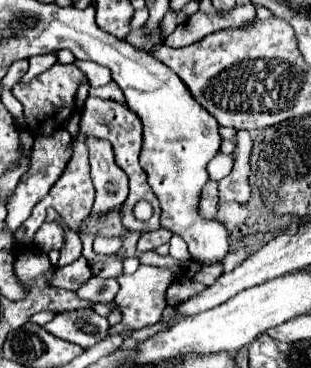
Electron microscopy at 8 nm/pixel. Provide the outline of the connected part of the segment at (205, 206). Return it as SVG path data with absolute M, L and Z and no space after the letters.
M208 180L201 193L199 204L200 214L207 220L215 219L218 201L218 183L216 181Z

